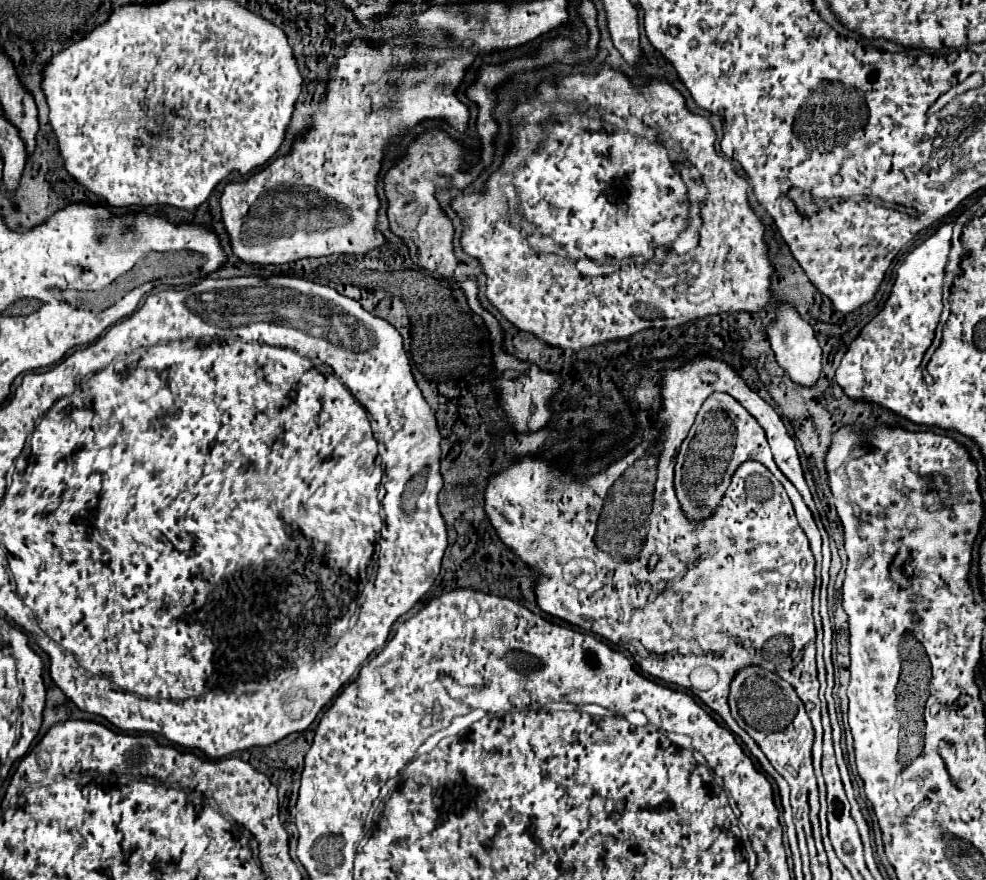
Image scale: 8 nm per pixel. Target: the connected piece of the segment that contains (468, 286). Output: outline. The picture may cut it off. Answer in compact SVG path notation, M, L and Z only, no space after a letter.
M469 278L469 280L463 280L463 282L459 282L459 286L465 290L465 294L467 294L467 302L469 302L471 310L473 310L475 314L479 314L481 302L479 302L479 298L477 298L477 294L479 294L477 280L475 280L475 278Z

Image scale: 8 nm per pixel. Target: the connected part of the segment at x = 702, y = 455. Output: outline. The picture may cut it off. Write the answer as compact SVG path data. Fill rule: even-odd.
M713 392L697 412L695 424L691 426L677 454L675 490L685 510L685 516L695 520L709 516L709 512L717 508L721 494L729 486L733 472L745 460L759 460L773 472L773 476L779 482L785 478L773 462L773 454L769 450L765 430L761 430L759 422L733 396L725 392Z

